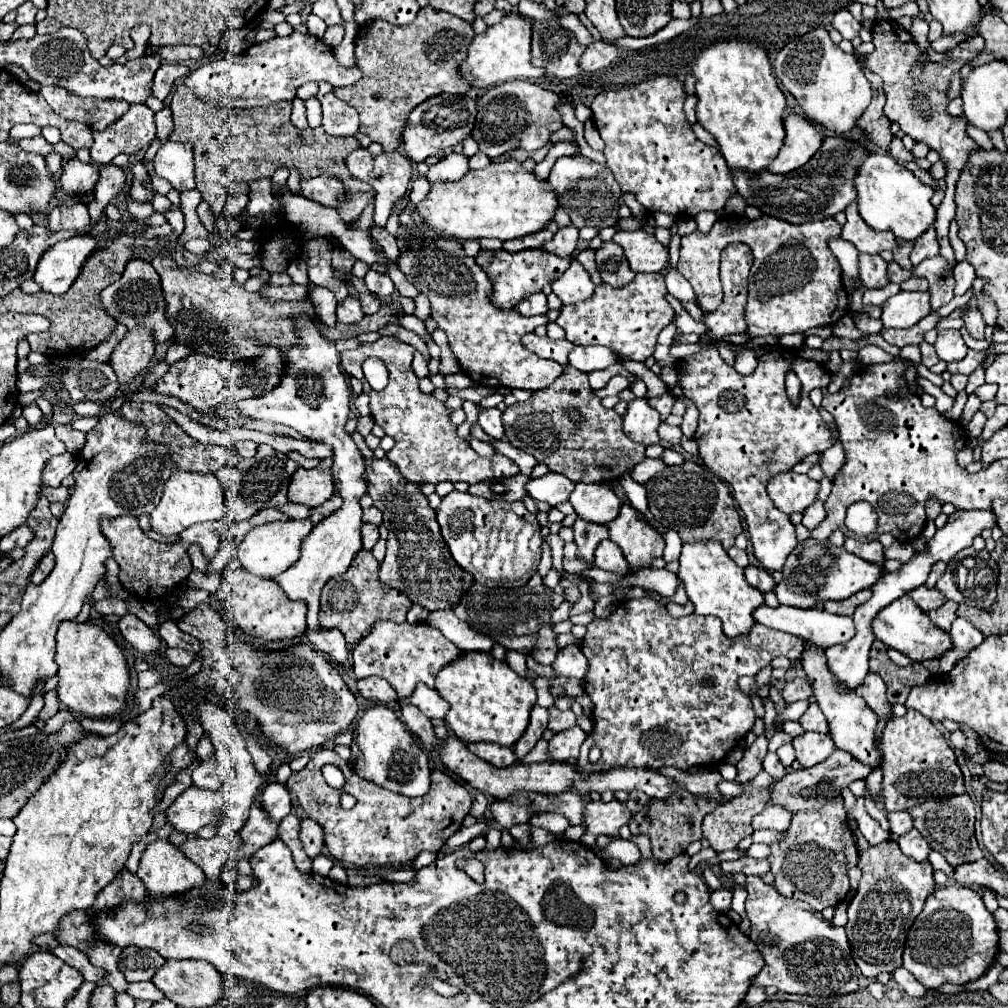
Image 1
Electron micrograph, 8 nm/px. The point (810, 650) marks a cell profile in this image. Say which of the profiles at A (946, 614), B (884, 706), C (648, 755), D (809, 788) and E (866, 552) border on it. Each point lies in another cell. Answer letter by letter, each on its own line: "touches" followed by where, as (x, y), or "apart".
A: apart
B: touches (866, 703)
C: touches (802, 652)
D: touches (855, 757)
E: apart

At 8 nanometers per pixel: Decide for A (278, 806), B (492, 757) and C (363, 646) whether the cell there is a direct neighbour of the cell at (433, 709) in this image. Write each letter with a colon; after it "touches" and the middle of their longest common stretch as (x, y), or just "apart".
A: apart
B: apart
C: touches (417, 684)

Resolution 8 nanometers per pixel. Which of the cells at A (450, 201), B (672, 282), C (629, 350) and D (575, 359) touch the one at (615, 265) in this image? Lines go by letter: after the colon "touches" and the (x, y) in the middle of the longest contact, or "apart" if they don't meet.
A: apart
B: apart
C: touches (619, 287)
D: apart

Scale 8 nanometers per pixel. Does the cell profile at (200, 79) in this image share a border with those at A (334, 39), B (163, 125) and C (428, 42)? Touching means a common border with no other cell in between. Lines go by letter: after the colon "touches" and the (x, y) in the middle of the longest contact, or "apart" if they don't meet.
A: touches (326, 44)
B: apart
C: touches (355, 82)

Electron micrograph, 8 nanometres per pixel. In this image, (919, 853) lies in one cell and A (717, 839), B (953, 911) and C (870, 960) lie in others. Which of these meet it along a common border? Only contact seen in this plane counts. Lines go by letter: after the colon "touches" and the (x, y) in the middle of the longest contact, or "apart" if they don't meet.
A: apart
B: apart
C: touches (908, 855)

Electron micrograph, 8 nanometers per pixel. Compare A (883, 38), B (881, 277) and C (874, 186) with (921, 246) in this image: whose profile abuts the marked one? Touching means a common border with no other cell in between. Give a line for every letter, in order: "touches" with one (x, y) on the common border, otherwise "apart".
A: touches (936, 239)
B: apart
C: touches (923, 232)

